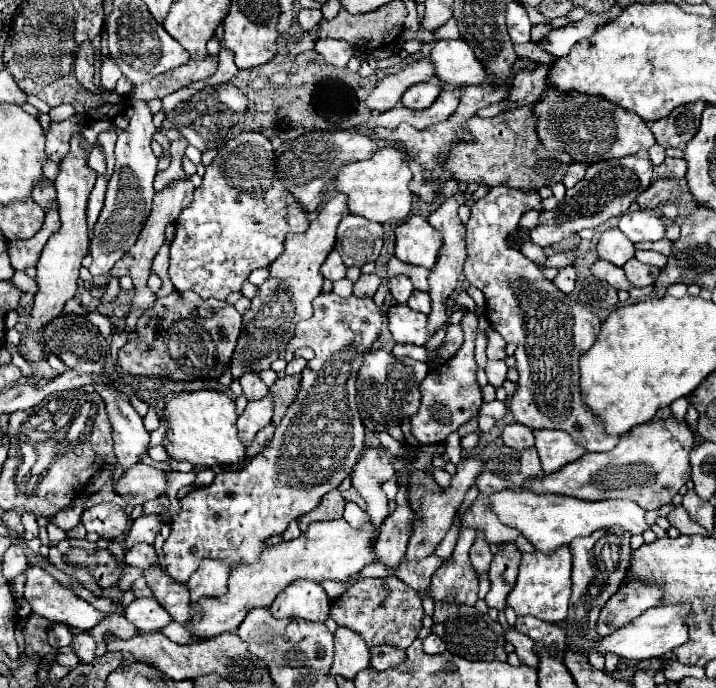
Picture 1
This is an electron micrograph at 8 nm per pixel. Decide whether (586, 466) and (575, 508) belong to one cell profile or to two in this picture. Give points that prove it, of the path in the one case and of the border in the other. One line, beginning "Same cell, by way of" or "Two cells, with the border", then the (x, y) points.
Two cells, with the border (515, 488), (516, 490), (528, 489), (535, 493), (552, 493), (584, 498), (587, 501), (628, 499), (638, 503), (646, 512)

